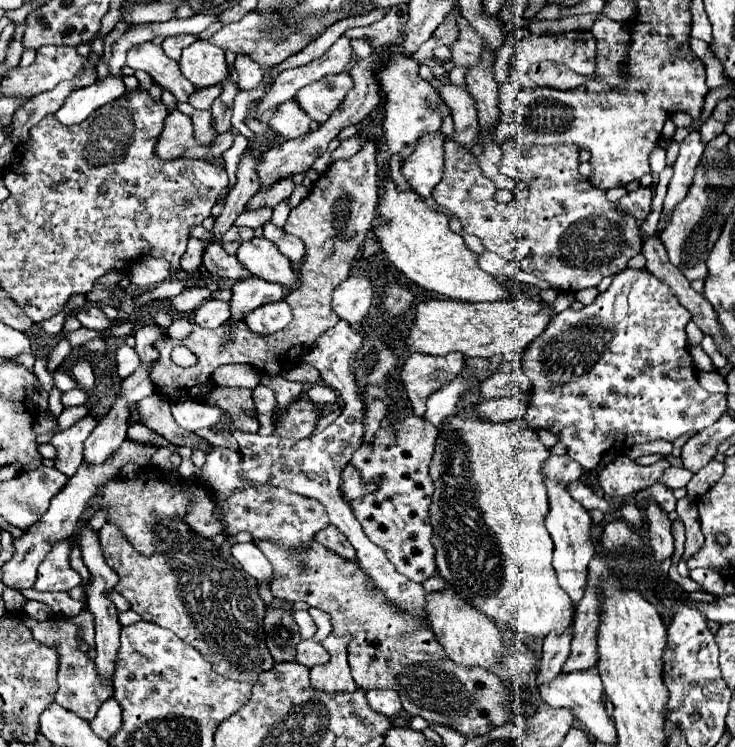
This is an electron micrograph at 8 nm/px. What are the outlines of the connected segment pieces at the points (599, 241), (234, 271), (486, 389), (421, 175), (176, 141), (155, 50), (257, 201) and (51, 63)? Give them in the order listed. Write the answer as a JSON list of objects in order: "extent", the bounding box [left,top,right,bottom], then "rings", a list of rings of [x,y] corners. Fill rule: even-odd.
[{"extent":[491,140,641,294],"rings":[[[507,140],[499,146],[499,174],[491,180],[496,188],[512,193],[515,188],[528,190],[529,212],[515,218],[523,230],[513,252],[509,252],[513,260],[519,262],[523,272],[531,272],[559,292],[571,294],[597,286],[605,276],[615,276],[641,252],[639,226],[633,216],[619,212],[617,204],[605,198],[605,190],[591,186],[589,180],[579,174],[577,166],[577,146],[523,148],[515,140]]]},{"extent":[203,242,249,280],"rings":[[[213,242],[205,246],[203,252],[203,268],[219,278],[231,278],[231,280],[239,280],[249,276],[249,272],[243,268],[243,264],[239,264],[239,260],[235,256],[229,256],[221,244]]]},{"extent":[481,370,531,400],"rings":[[[519,370],[513,372],[499,372],[489,376],[485,382],[481,382],[481,394],[487,400],[499,398],[499,396],[517,396],[519,392],[527,392],[531,388],[531,380],[521,374]]]},{"extent":[401,132,445,200],"rings":[[[441,132],[435,136],[427,134],[401,168],[401,174],[407,178],[411,188],[425,200],[431,198],[433,188],[441,182],[445,170],[443,140],[445,136]]]},{"extent":[157,110,235,160],"rings":[[[175,110],[169,112],[169,116],[165,118],[165,128],[157,142],[157,154],[161,158],[187,156],[187,158],[201,158],[201,160],[217,160],[223,156],[225,150],[231,148],[233,138],[235,132],[229,130],[217,134],[211,144],[201,144],[195,136],[191,116]]]},{"extent":[127,42,195,102],"rings":[[[151,42],[131,48],[127,54],[127,66],[131,66],[133,70],[145,70],[153,78],[153,82],[169,90],[177,98],[177,102],[187,102],[195,92],[195,86],[181,74],[177,62],[169,60],[169,56],[163,54],[163,48]]]},{"extent":[247,176,295,210],"rings":[[[285,176],[285,180],[277,180],[277,184],[269,186],[269,188],[261,188],[247,204],[249,210],[257,210],[257,208],[263,208],[263,206],[277,206],[283,198],[291,196],[295,184],[293,184],[293,176]]]},{"extent":[1,46,85,98],"rings":[[[69,46],[39,48],[31,66],[15,66],[3,74],[1,92],[5,96],[23,94],[31,98],[33,94],[51,90],[61,80],[75,80],[77,72],[83,68],[83,60],[85,58]]]}]

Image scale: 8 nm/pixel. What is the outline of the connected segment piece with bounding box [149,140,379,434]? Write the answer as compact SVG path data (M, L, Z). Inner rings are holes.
M365 140L355 156L335 160L329 166L329 170L323 176L319 176L319 180L313 184L309 196L295 210L291 210L287 218L285 232L291 232L293 236L301 238L307 248L299 270L299 286L285 298L292 308L293 322L287 328L273 332L269 336L257 336L255 332L249 332L247 324L237 324L237 332L233 332L233 344L225 344L225 332L229 330L227 324L215 330L207 330L193 322L193 314L187 314L193 326L191 334L185 340L173 340L171 336L165 336L165 340L159 340L155 346L159 350L159 360L155 360L155 364L151 366L149 378L157 388L159 396L167 400L191 398L191 400L199 400L201 404L225 410L229 420L217 422L215 424L217 430L225 430L231 434L235 430L241 432L259 430L257 408L251 390L217 386L211 382L211 374L223 364L249 364L261 374L269 374L269 376L283 374L299 364L305 350L309 350L315 344L321 332L327 332L339 322L339 318L331 312L331 292L337 284L341 284L349 276L351 264L363 240L367 238L367 232L373 228L375 208L379 202L375 156L377 156L377 142ZM177 344L187 346L197 356L195 366L183 368L171 362L169 354ZM199 386L201 386L201 394L199 394ZM245 410L253 410L255 416L243 418Z

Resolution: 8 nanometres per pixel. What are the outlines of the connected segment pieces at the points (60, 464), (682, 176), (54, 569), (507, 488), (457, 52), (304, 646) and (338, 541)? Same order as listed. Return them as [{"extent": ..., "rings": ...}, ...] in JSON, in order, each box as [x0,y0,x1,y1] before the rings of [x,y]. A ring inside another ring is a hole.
[{"extent":[51,416,97,476],"rings":[[[85,416],[79,422],[75,422],[69,430],[63,430],[53,436],[51,444],[57,448],[55,468],[63,472],[65,476],[73,476],[77,468],[83,462],[83,442],[89,436],[89,432],[97,426],[95,416]]]},{"extent":[657,130,705,234],"rings":[[[693,130],[683,142],[681,142],[681,150],[677,156],[677,162],[673,166],[675,174],[669,182],[669,192],[665,196],[665,204],[663,204],[663,212],[657,224],[657,232],[661,234],[665,230],[665,224],[669,224],[669,216],[673,216],[673,208],[685,198],[685,192],[689,192],[689,184],[693,182],[693,172],[697,170],[699,158],[703,156],[705,146],[701,144],[699,138],[699,130]]]},{"extent":[33,540,82,592],"rings":[[[69,540],[57,542],[53,546],[53,550],[47,554],[47,558],[39,566],[39,574],[37,574],[37,580],[33,584],[33,590],[69,592],[71,588],[79,586],[82,582],[81,576],[77,572],[71,572],[69,552],[71,552]]]},{"extent":[429,404,573,640],"rings":[[[475,404],[473,408],[459,410],[451,418],[445,418],[445,422],[439,428],[439,436],[437,436],[437,442],[435,442],[435,454],[433,454],[433,460],[431,460],[431,466],[429,466],[429,474],[431,474],[431,480],[435,484],[433,504],[429,508],[429,516],[431,516],[431,526],[433,526],[435,560],[437,560],[437,568],[439,568],[441,576],[457,592],[457,596],[461,596],[463,600],[467,600],[477,610],[481,610],[483,614],[491,616],[493,620],[509,626],[519,640],[545,638],[553,630],[561,632],[561,630],[565,630],[571,624],[571,618],[573,618],[571,598],[559,586],[557,574],[555,574],[555,570],[551,566],[553,540],[551,540],[551,536],[549,536],[549,532],[545,528],[545,516],[549,512],[549,502],[547,502],[547,490],[545,490],[545,484],[543,484],[543,478],[541,478],[543,476],[541,464],[547,458],[549,458],[549,448],[541,444],[539,436],[529,428],[529,424],[525,424],[523,420],[511,420],[511,422],[505,422],[505,424],[493,424],[493,422],[477,416],[477,404]]]},{"extent":[449,14,481,66],"rings":[[[457,14],[457,28],[459,28],[459,36],[457,40],[449,46],[451,48],[451,58],[455,60],[457,56],[457,66],[471,66],[479,62],[479,54],[481,54],[481,38],[472,31],[469,22]]]},{"extent":[295,640,329,668],"rings":[[[301,640],[297,644],[297,658],[295,660],[299,664],[311,668],[315,664],[325,664],[329,660],[329,654],[319,642],[315,642],[315,640]]]},{"extent":[315,524,357,560],"rings":[[[329,524],[325,530],[317,532],[315,540],[321,542],[323,546],[327,546],[329,550],[337,552],[343,558],[349,558],[349,560],[355,560],[357,558],[355,556],[355,548],[349,544],[349,540],[345,540],[345,536],[337,528],[333,528],[333,524]]]}]

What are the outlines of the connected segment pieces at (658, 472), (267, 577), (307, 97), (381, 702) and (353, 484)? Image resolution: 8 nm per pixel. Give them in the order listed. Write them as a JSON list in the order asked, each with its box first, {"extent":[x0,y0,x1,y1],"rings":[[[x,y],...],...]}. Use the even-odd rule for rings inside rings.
[{"extent":[599,456,671,496],"rings":[[[619,456],[599,472],[599,486],[609,496],[627,496],[631,492],[645,490],[659,482],[659,478],[669,466],[671,464],[665,458],[651,466],[639,466],[635,460]]]},{"extent":[231,542,271,582],"rings":[[[235,542],[231,546],[231,554],[235,556],[235,560],[243,566],[243,570],[247,574],[251,574],[257,582],[271,582],[271,564],[269,560],[265,560],[265,556],[261,554],[261,550],[247,542],[247,544],[241,544],[241,542]]]},{"extent":[297,74,351,124],"rings":[[[329,74],[301,88],[297,94],[297,102],[311,116],[311,120],[323,124],[331,116],[331,112],[343,104],[351,88],[351,74]]]},{"extent":[367,690,403,720],"rings":[[[369,690],[367,692],[367,704],[375,712],[381,712],[383,716],[389,716],[389,720],[401,718],[403,706],[401,706],[401,700],[399,700],[397,692],[393,692],[393,690]]]},{"extent":[341,464,381,504],"rings":[[[347,464],[347,468],[341,472],[341,498],[351,504],[353,500],[361,500],[367,494],[373,494],[381,486],[381,478],[365,480],[353,464]]]}]

